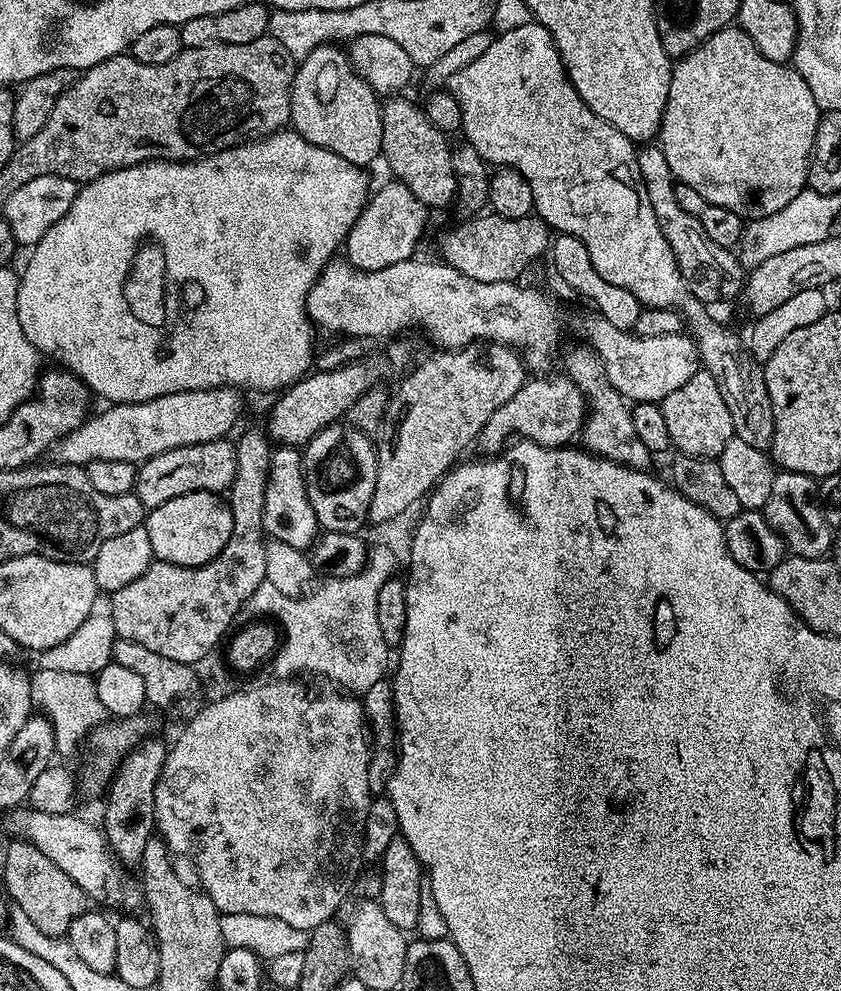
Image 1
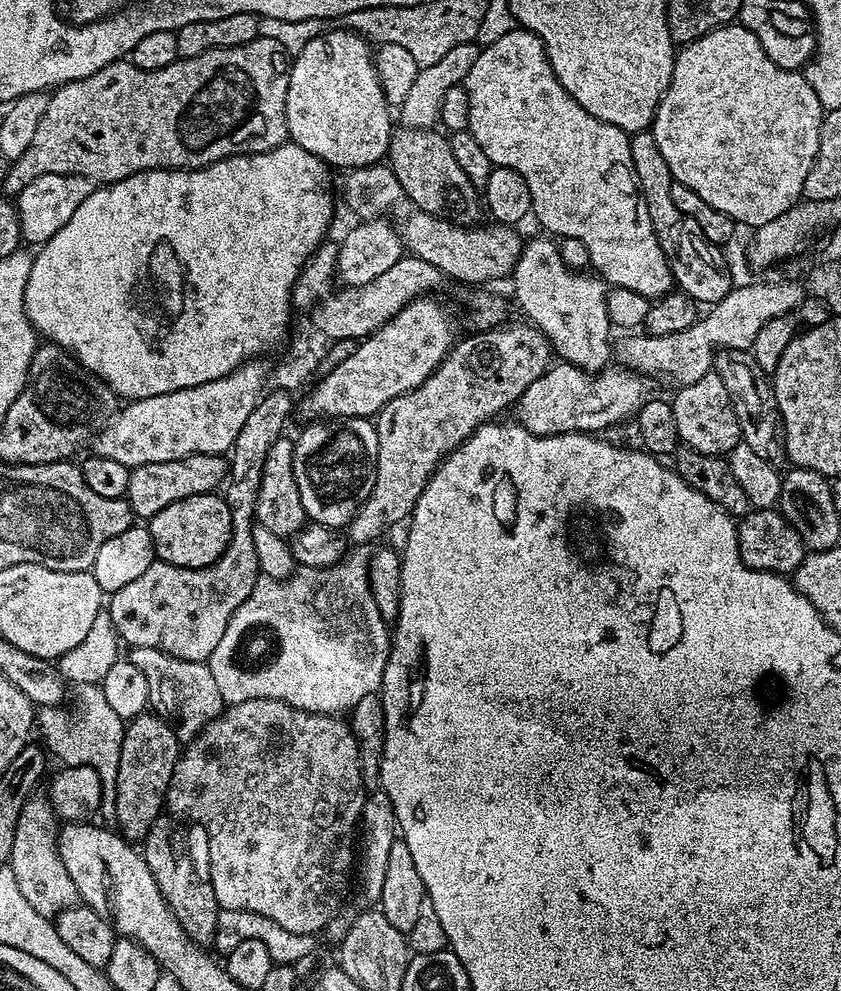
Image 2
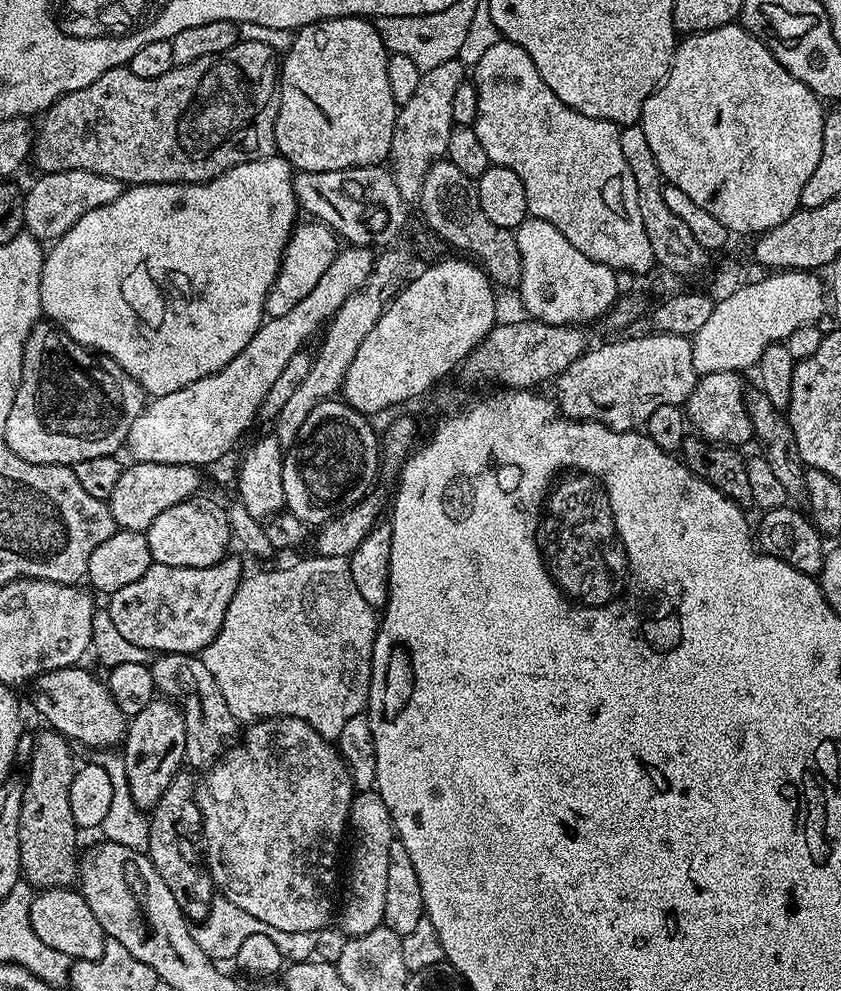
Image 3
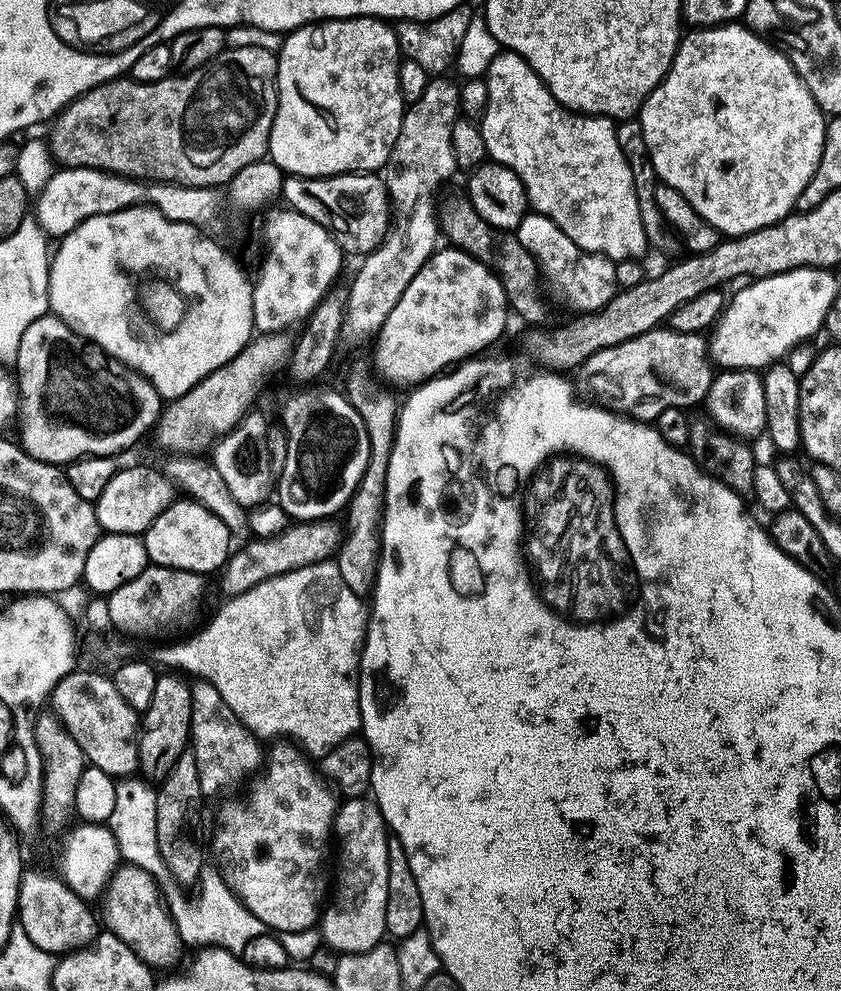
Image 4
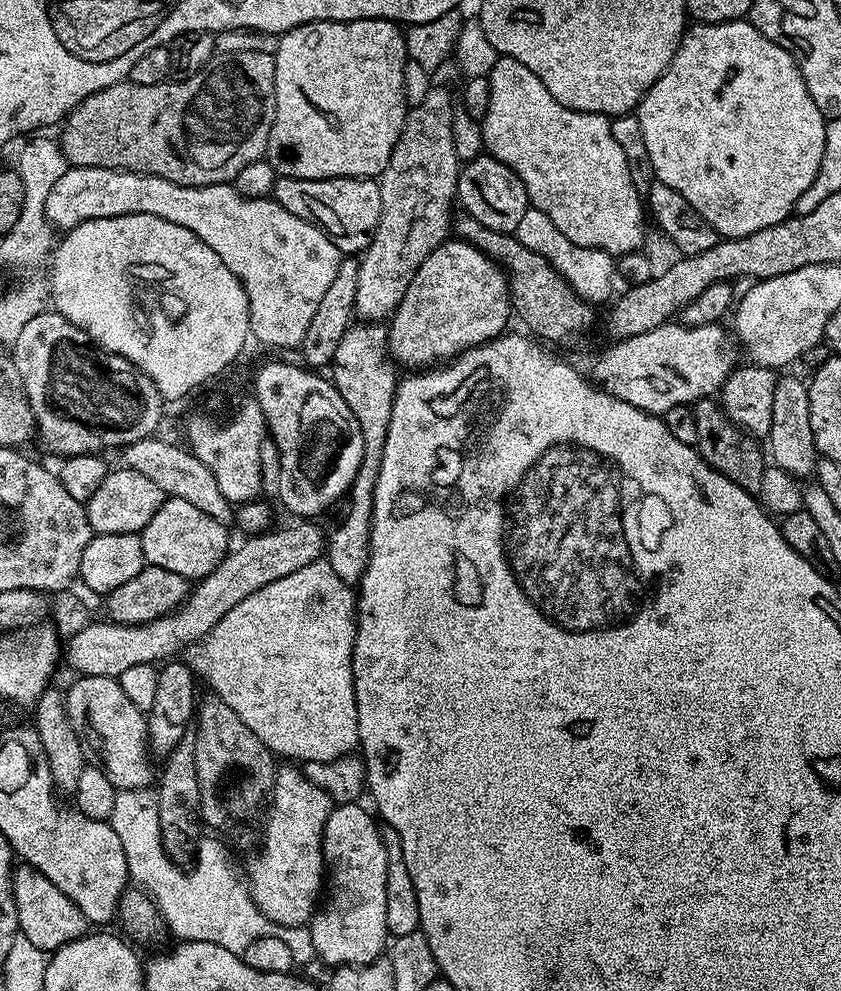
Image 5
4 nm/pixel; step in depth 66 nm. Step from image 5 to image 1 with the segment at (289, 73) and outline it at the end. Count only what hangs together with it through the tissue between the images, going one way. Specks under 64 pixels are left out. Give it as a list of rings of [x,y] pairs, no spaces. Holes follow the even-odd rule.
[[[323,44],[299,61],[292,83],[291,127],[306,142],[346,158],[346,162],[368,166],[381,155],[382,102],[352,68],[348,53],[335,44]]]

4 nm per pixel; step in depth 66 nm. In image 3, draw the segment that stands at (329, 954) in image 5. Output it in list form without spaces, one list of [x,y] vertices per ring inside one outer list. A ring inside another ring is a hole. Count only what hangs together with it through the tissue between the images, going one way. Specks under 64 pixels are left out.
[[[356,792],[352,797],[350,814],[348,815],[350,829],[350,844],[352,840],[352,853],[347,853],[346,868],[348,864],[348,897],[344,900],[344,909],[339,909],[338,924],[348,938],[370,934],[370,930],[381,927],[384,923],[384,907],[386,906],[386,874],[390,867],[390,846],[394,839],[394,829],[390,810],[386,810],[386,802],[382,802],[380,793]]]

